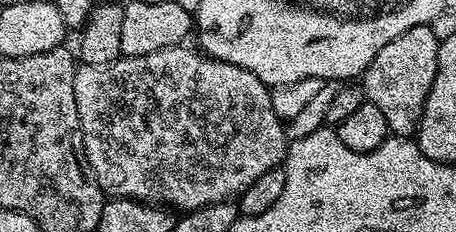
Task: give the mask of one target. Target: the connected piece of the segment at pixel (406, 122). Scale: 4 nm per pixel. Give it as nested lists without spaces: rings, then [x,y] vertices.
[[[431,26],[406,29],[390,45],[382,45],[363,73],[362,86],[367,102],[378,105],[379,111],[386,116],[389,132],[396,137],[412,137],[420,126],[422,109],[438,69],[438,49],[440,41],[436,39]]]

